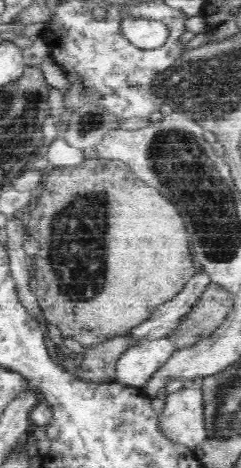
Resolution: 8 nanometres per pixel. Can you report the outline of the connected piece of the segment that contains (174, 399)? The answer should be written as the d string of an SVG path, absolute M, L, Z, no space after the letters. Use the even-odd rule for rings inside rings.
M199 384L191 389L180 389L169 393L165 400L165 409L161 415L162 433L171 442L182 443L195 451L206 442L206 426L204 423L203 393Z

